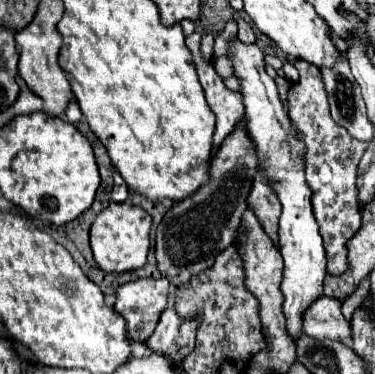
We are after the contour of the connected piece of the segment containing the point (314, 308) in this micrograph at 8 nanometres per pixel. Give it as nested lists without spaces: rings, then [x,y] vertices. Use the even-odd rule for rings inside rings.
[[[322,297],[310,305],[310,311],[304,315],[304,333],[316,339],[336,339],[342,343],[352,341],[350,323],[340,311],[340,301]]]

